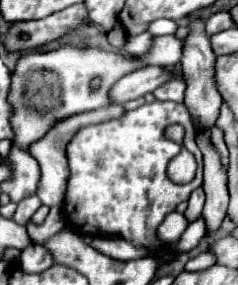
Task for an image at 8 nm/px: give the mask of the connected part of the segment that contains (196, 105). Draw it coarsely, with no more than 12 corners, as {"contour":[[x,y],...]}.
{"contour":[[190,21],[182,73],[194,125],[210,131],[222,97],[214,85],[216,55]]}

